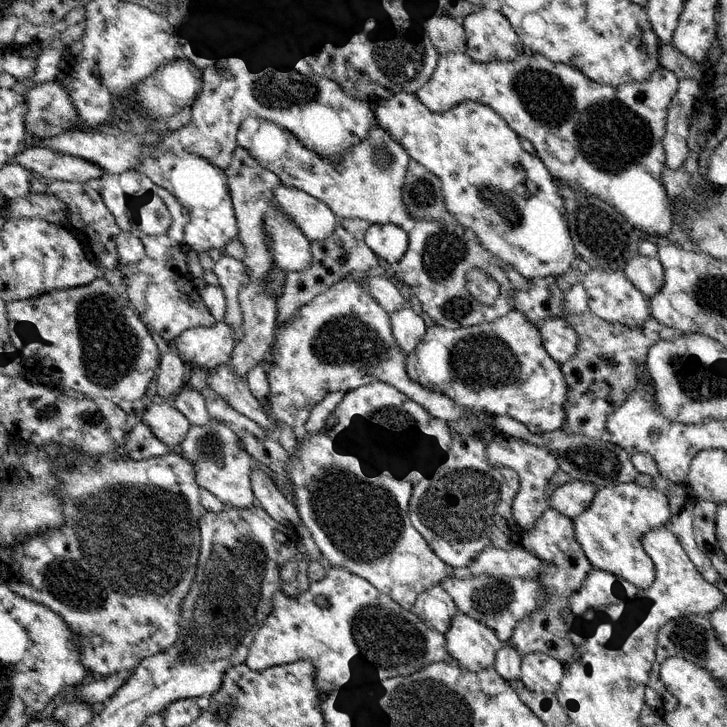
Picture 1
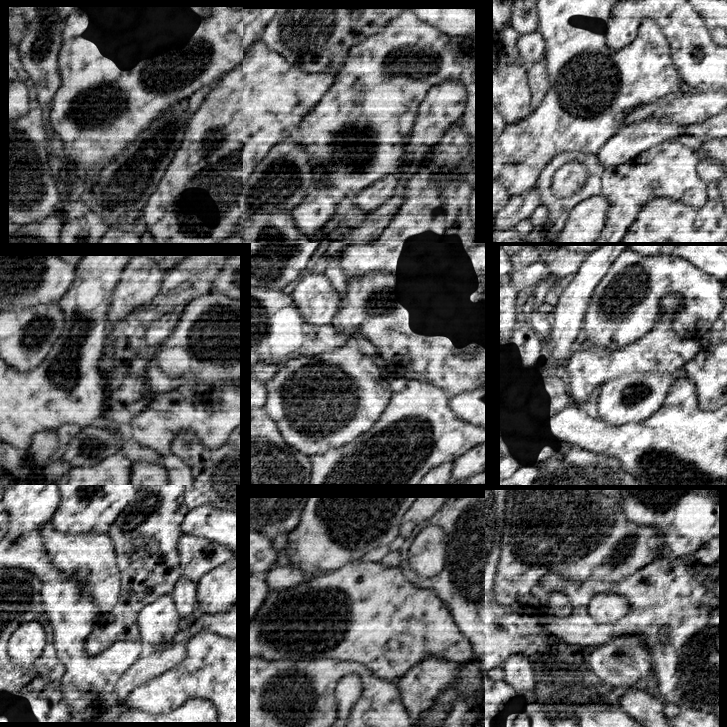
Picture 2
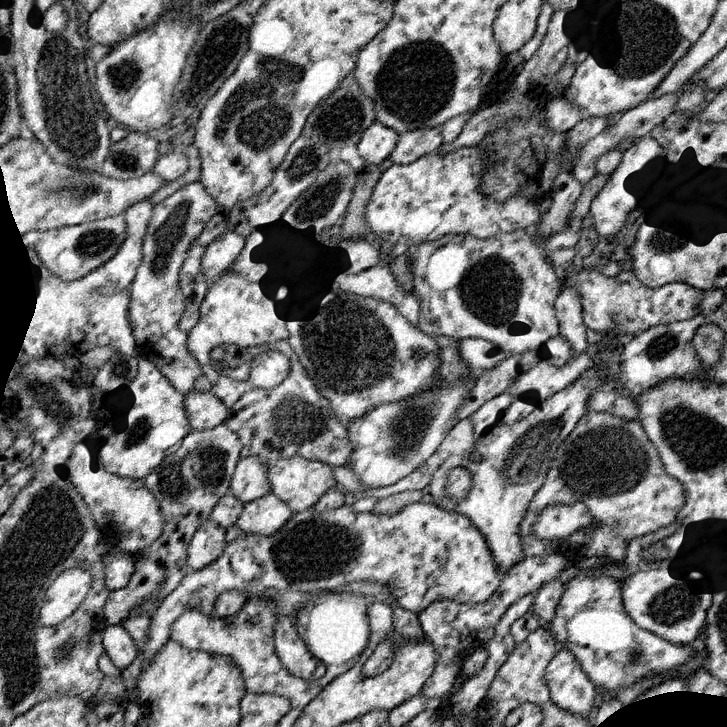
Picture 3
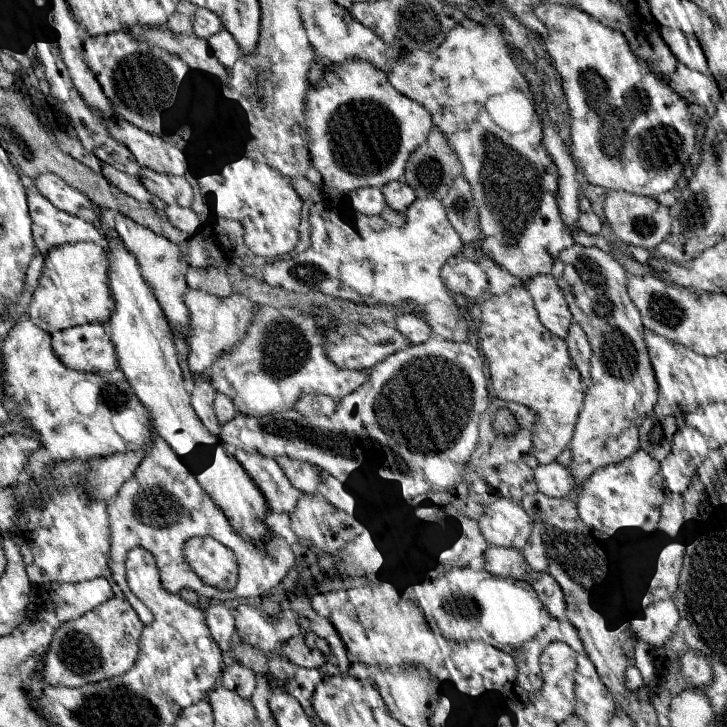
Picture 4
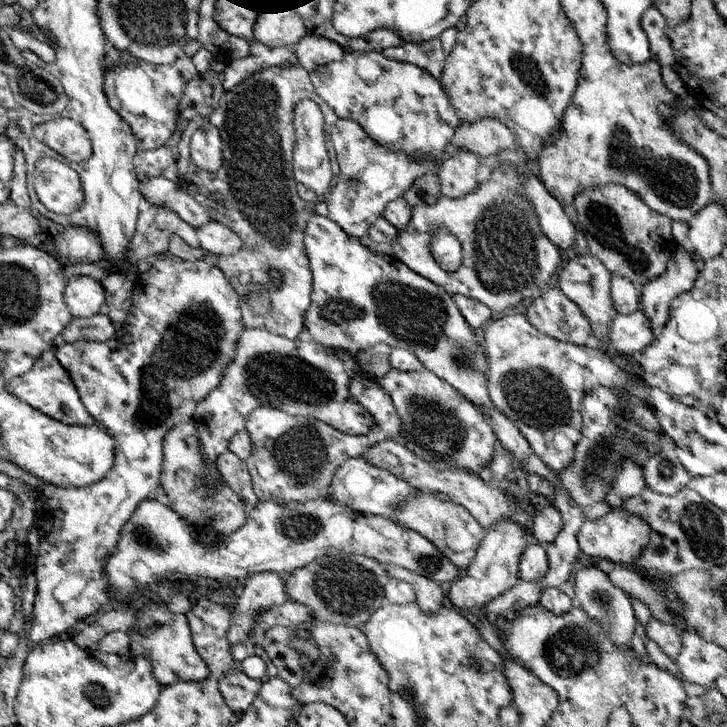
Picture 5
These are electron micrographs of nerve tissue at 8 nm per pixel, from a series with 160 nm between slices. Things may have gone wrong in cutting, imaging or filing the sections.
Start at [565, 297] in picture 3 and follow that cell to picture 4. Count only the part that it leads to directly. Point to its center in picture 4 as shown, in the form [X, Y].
[201, 392]

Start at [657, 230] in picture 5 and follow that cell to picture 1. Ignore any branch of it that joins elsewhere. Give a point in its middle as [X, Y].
[644, 273]

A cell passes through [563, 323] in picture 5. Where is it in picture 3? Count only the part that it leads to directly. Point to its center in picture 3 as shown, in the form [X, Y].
[220, 256]

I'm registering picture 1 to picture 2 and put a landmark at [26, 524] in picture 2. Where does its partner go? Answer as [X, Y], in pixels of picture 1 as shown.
[676, 566]

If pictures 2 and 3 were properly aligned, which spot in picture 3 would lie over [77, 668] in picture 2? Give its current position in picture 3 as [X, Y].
[117, 606]

